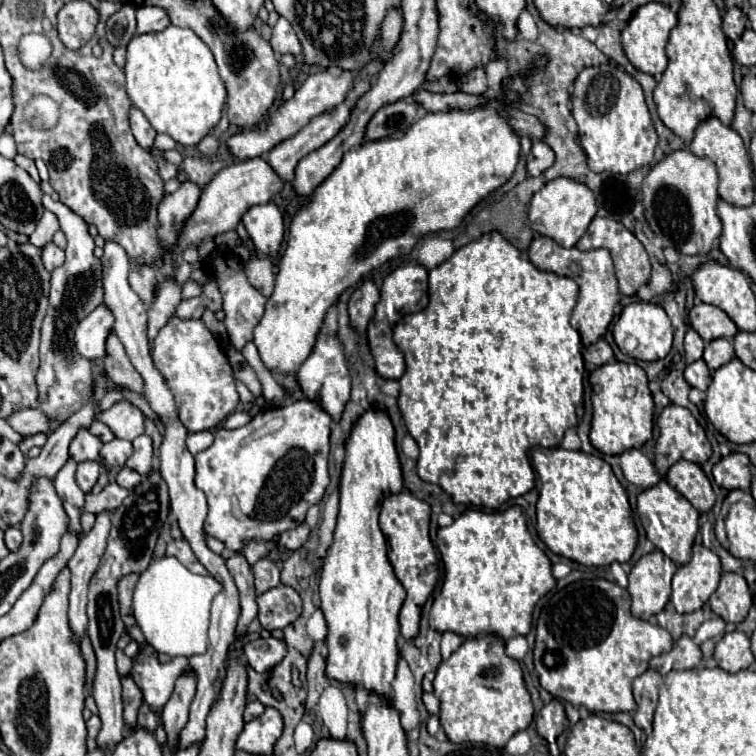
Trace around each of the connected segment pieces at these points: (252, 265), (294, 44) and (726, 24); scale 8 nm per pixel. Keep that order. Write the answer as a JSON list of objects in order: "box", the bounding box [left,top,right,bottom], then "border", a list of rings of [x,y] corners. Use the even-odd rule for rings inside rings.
[{"box":[245,259,273,297],"border":[[[251,259],[245,263],[245,273],[249,283],[261,291],[265,297],[269,297],[273,293],[273,263],[269,259]]]},{"box":[271,17,301,55],"border":[[[279,17],[277,25],[273,27],[271,47],[279,55],[283,55],[283,53],[291,53],[291,55],[301,53],[301,43],[299,43],[299,39],[297,39],[291,23],[287,19],[283,19],[283,17]]]},{"box":[723,7,747,41],"border":[[[739,7],[727,9],[727,13],[723,17],[723,33],[731,41],[739,39],[739,35],[745,31],[745,25],[747,25],[747,17],[745,17],[745,13]]]}]

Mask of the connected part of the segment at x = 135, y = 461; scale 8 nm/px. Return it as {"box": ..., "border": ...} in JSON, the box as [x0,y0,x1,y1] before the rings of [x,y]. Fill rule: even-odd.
{"box":[127,435,153,475],"border":[[[139,435],[137,439],[133,439],[133,455],[127,459],[127,467],[135,469],[137,473],[145,475],[153,465],[153,445],[151,445],[151,437],[149,435]]]}

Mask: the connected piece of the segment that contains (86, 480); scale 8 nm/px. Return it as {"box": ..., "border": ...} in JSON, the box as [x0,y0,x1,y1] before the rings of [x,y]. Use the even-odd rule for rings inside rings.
{"box":[77,461,101,493],"border":[[[87,461],[87,463],[79,463],[77,467],[77,485],[83,493],[89,493],[93,489],[93,485],[97,483],[101,465],[97,461]]]}

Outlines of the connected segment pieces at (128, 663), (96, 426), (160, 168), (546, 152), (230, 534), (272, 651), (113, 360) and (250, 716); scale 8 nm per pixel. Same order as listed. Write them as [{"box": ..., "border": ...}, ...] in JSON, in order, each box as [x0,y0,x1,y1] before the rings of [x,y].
[{"box":[117,651,133,675],"border":[[[117,651],[117,671],[121,675],[129,675],[133,669],[133,659],[129,659],[123,651]]]},{"box":[89,421,113,443],"border":[[[95,421],[95,423],[89,427],[89,433],[95,435],[95,437],[99,437],[103,443],[107,443],[107,441],[113,439],[113,433],[109,431],[109,427],[103,425],[103,423],[99,423],[99,421]]]},{"box":[155,157,177,181],"border":[[[157,157],[155,161],[157,161],[157,173],[159,173],[159,177],[161,177],[163,181],[169,181],[169,179],[177,177],[177,167],[175,167],[175,165],[171,165],[169,161],[165,161],[165,159],[161,159],[161,157]]]},{"box":[527,141,555,177],"border":[[[535,141],[527,157],[527,175],[539,177],[547,167],[551,167],[553,161],[555,161],[555,153],[551,151],[551,147],[547,147],[543,141]]]},{"box":[195,399,331,551],"border":[[[299,399],[285,407],[261,411],[239,429],[227,431],[219,427],[215,431],[213,445],[195,455],[195,485],[205,493],[209,503],[205,533],[223,541],[229,551],[243,551],[249,541],[265,543],[283,531],[295,529],[305,521],[307,509],[321,503],[329,485],[327,459],[331,417],[319,403]]]},{"box":[243,637,287,673],"border":[[[259,637],[255,641],[249,641],[243,647],[243,653],[245,653],[247,663],[257,673],[265,673],[265,671],[273,669],[283,659],[283,655],[287,653],[287,645],[275,637],[267,637],[267,639]]]},{"box":[105,333,143,395],"border":[[[115,333],[107,339],[107,355],[105,355],[105,371],[111,377],[111,381],[119,387],[125,387],[133,393],[143,395],[143,377],[135,371],[131,365],[121,341]]]},{"box":[243,701,265,723],"border":[[[253,701],[253,703],[249,703],[249,705],[247,705],[245,715],[243,715],[243,721],[245,721],[245,723],[249,723],[249,721],[257,719],[263,711],[265,711],[265,707],[263,707],[259,701]]]}]

